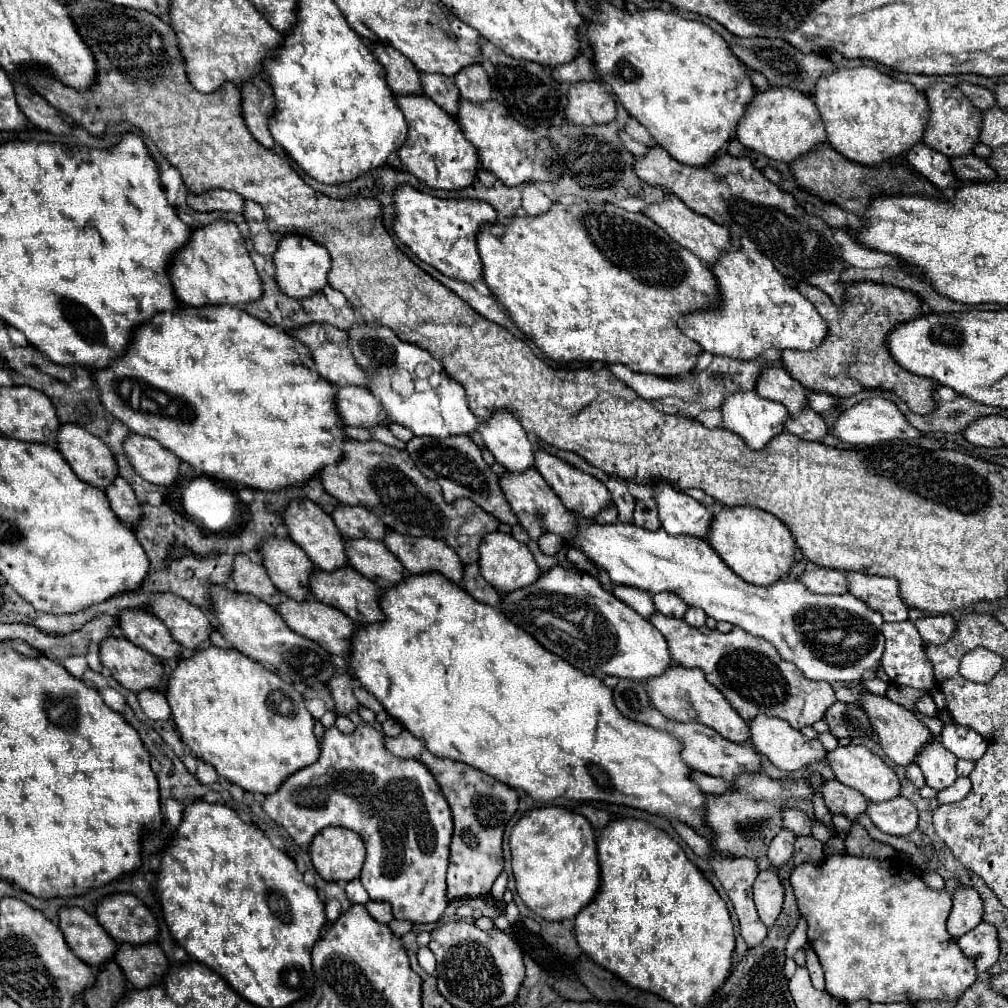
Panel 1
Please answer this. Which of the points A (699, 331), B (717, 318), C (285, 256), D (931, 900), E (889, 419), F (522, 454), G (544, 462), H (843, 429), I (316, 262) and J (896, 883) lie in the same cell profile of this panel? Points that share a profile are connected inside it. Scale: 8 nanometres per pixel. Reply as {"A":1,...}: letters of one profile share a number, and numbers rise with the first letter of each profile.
{"A":1,"B":1,"C":2,"D":3,"E":4,"F":5,"G":6,"H":4,"I":2,"J":3}

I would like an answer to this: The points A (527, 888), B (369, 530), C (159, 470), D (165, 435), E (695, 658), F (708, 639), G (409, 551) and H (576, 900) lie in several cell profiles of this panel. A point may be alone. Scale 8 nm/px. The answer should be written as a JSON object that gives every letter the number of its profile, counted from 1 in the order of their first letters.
{"A":1,"B":2,"C":3,"D":4,"E":5,"F":5,"G":6,"H":1}

